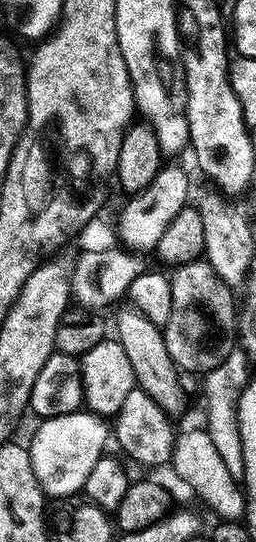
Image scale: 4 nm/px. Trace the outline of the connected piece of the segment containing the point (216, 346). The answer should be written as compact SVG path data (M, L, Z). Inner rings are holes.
M206 259L191 261L188 265L180 265L170 274L173 291L173 311L169 315L169 323L162 326L163 342L173 359L173 363L181 371L187 369L191 373L206 375L210 369L217 367L227 356L237 333L237 301L231 298L232 286L226 285L213 271Z

